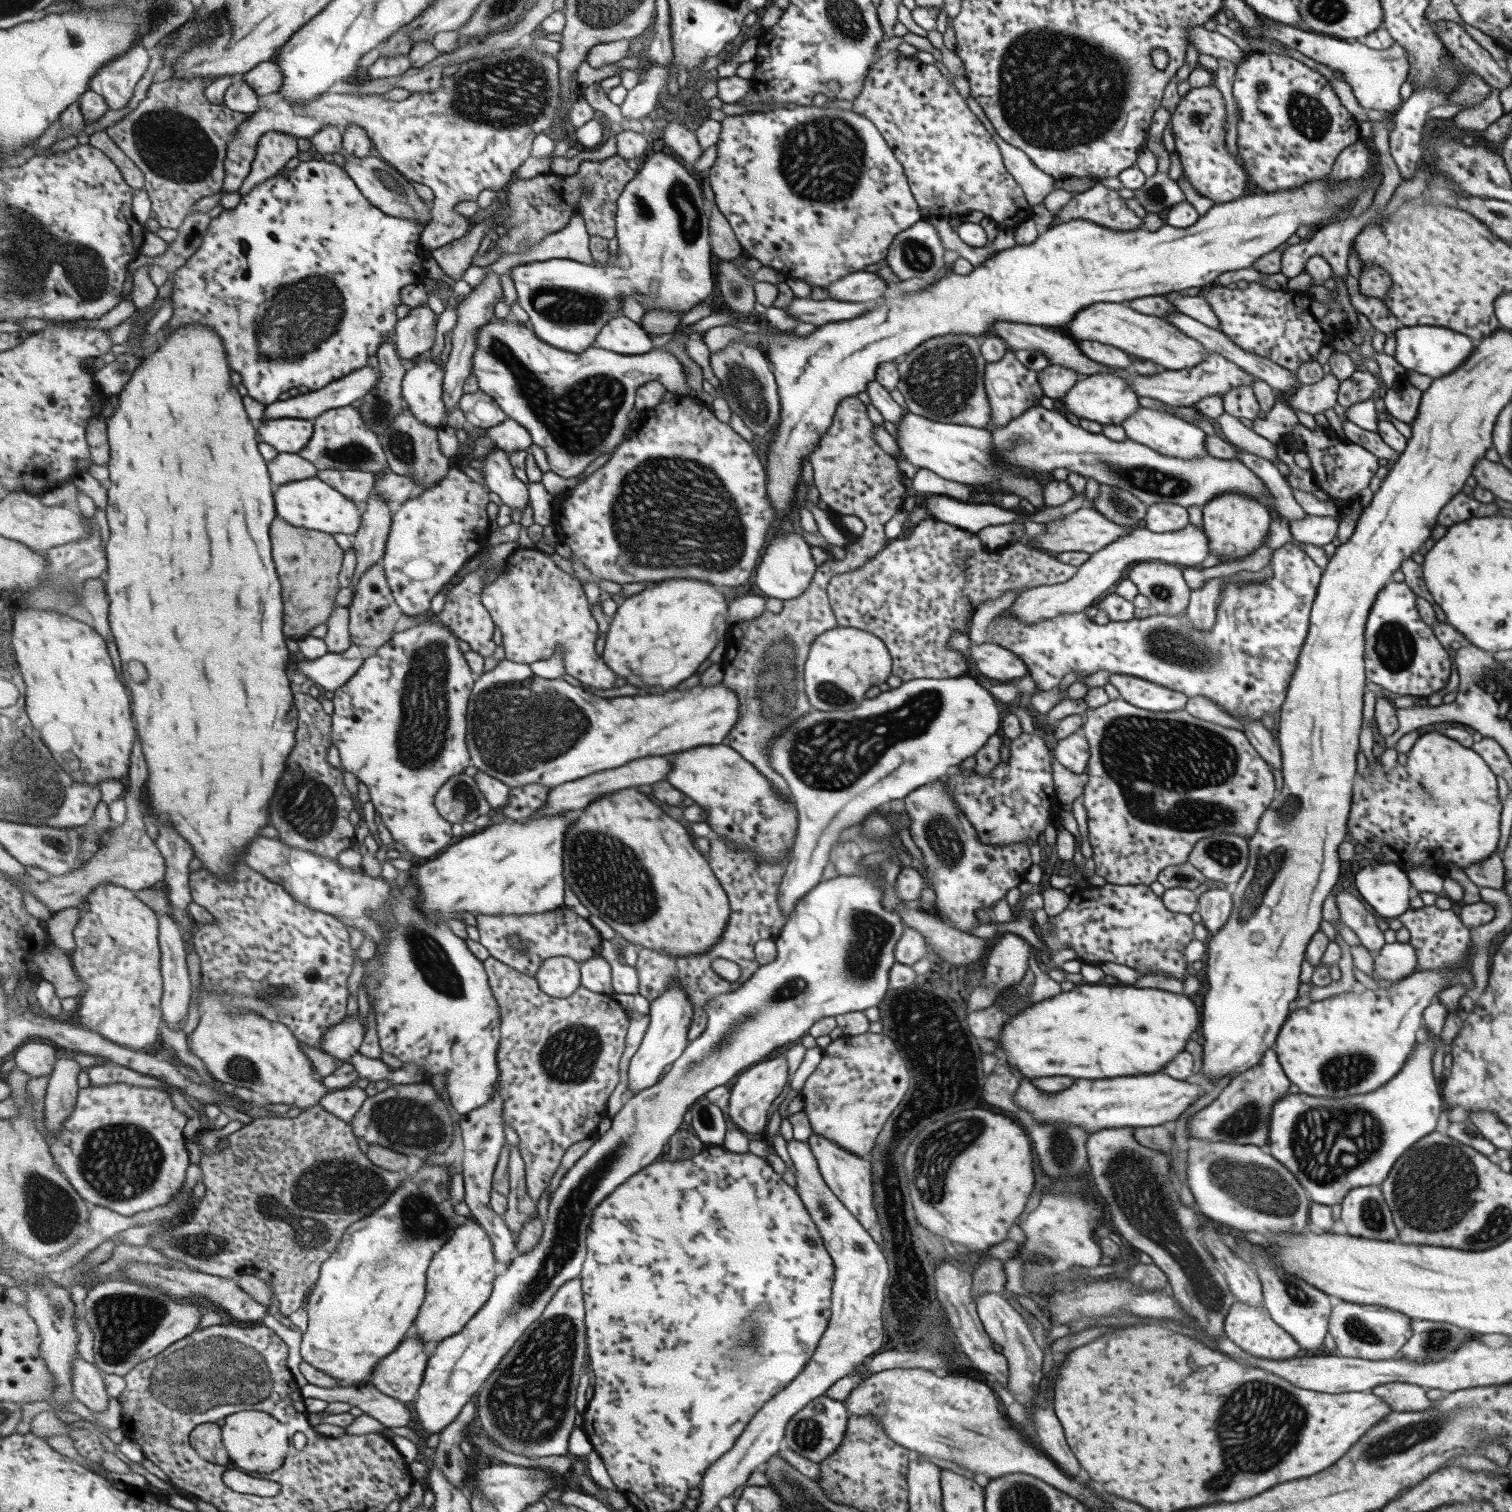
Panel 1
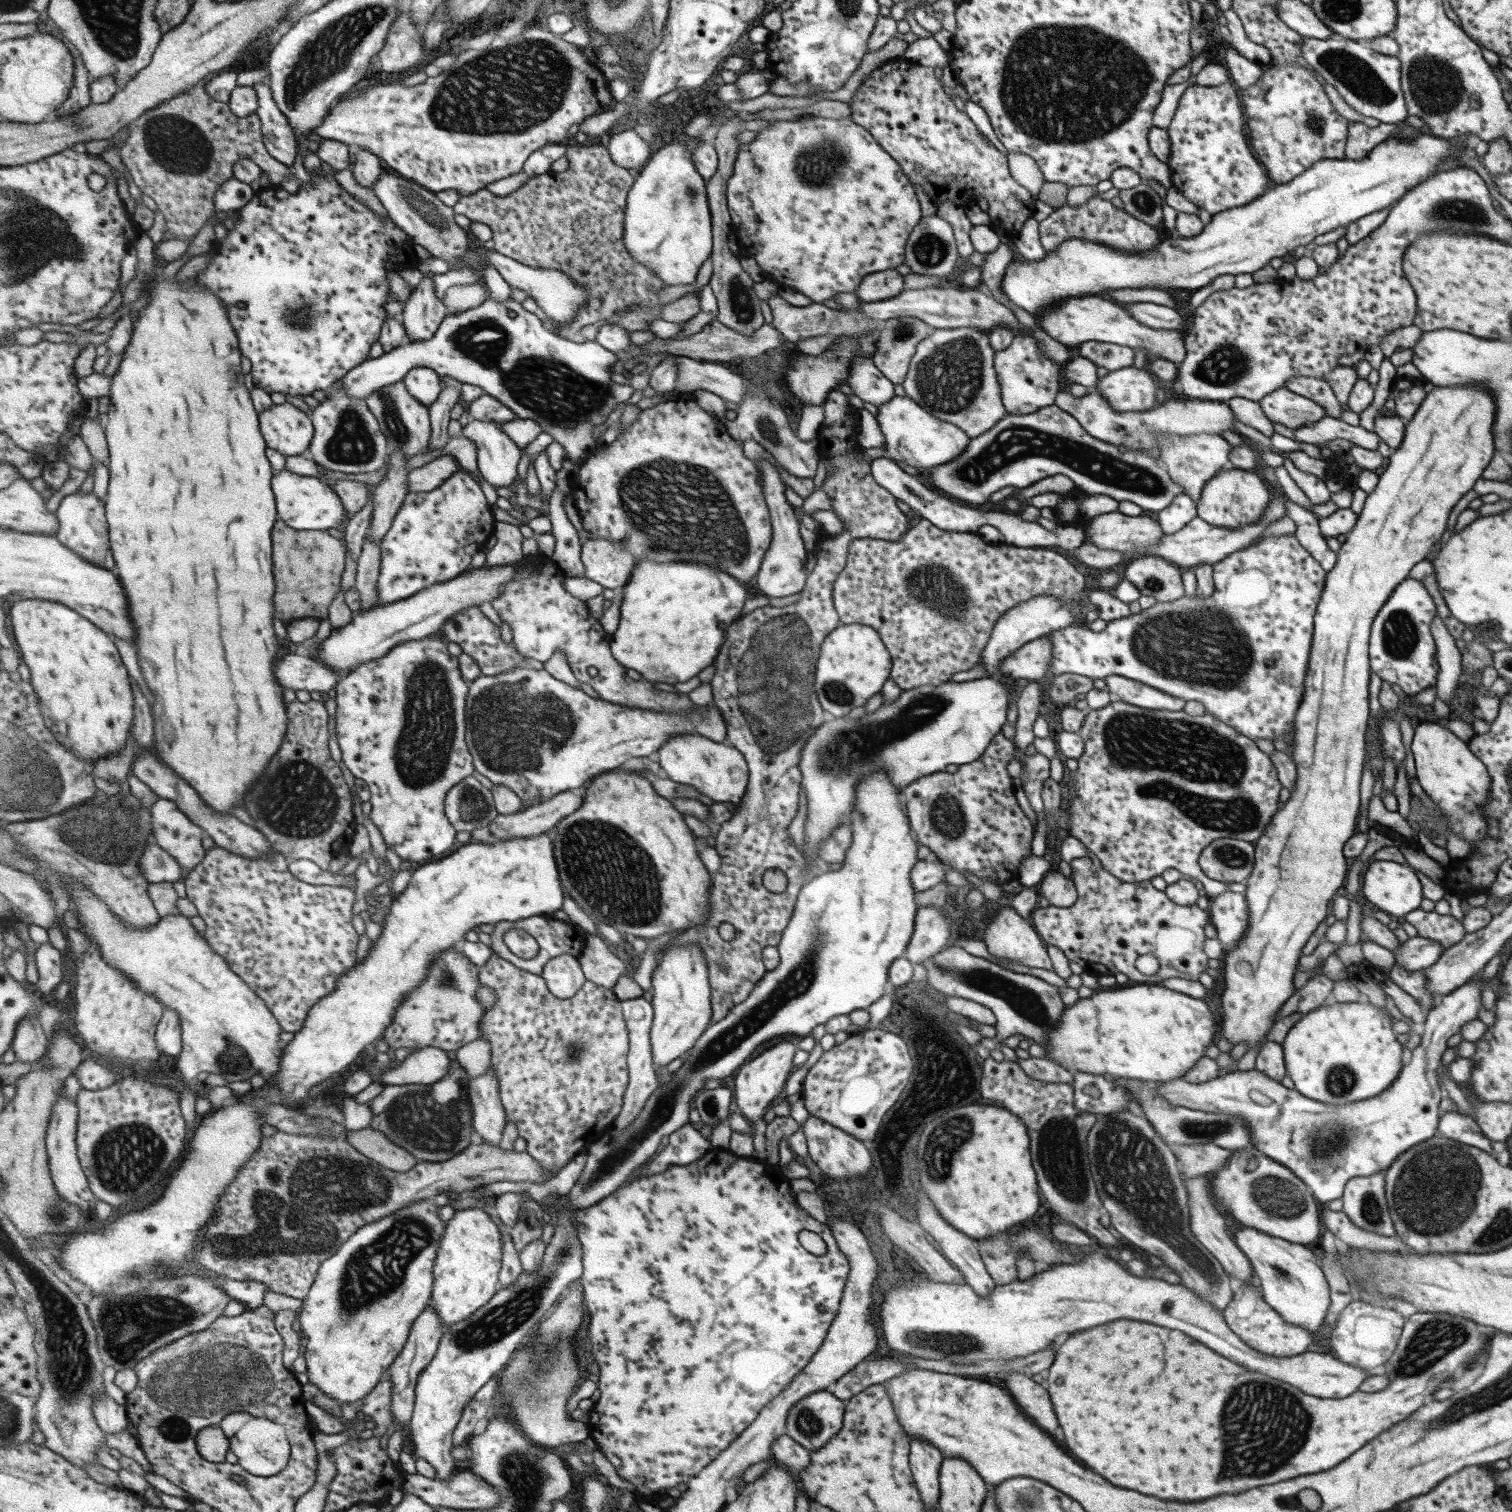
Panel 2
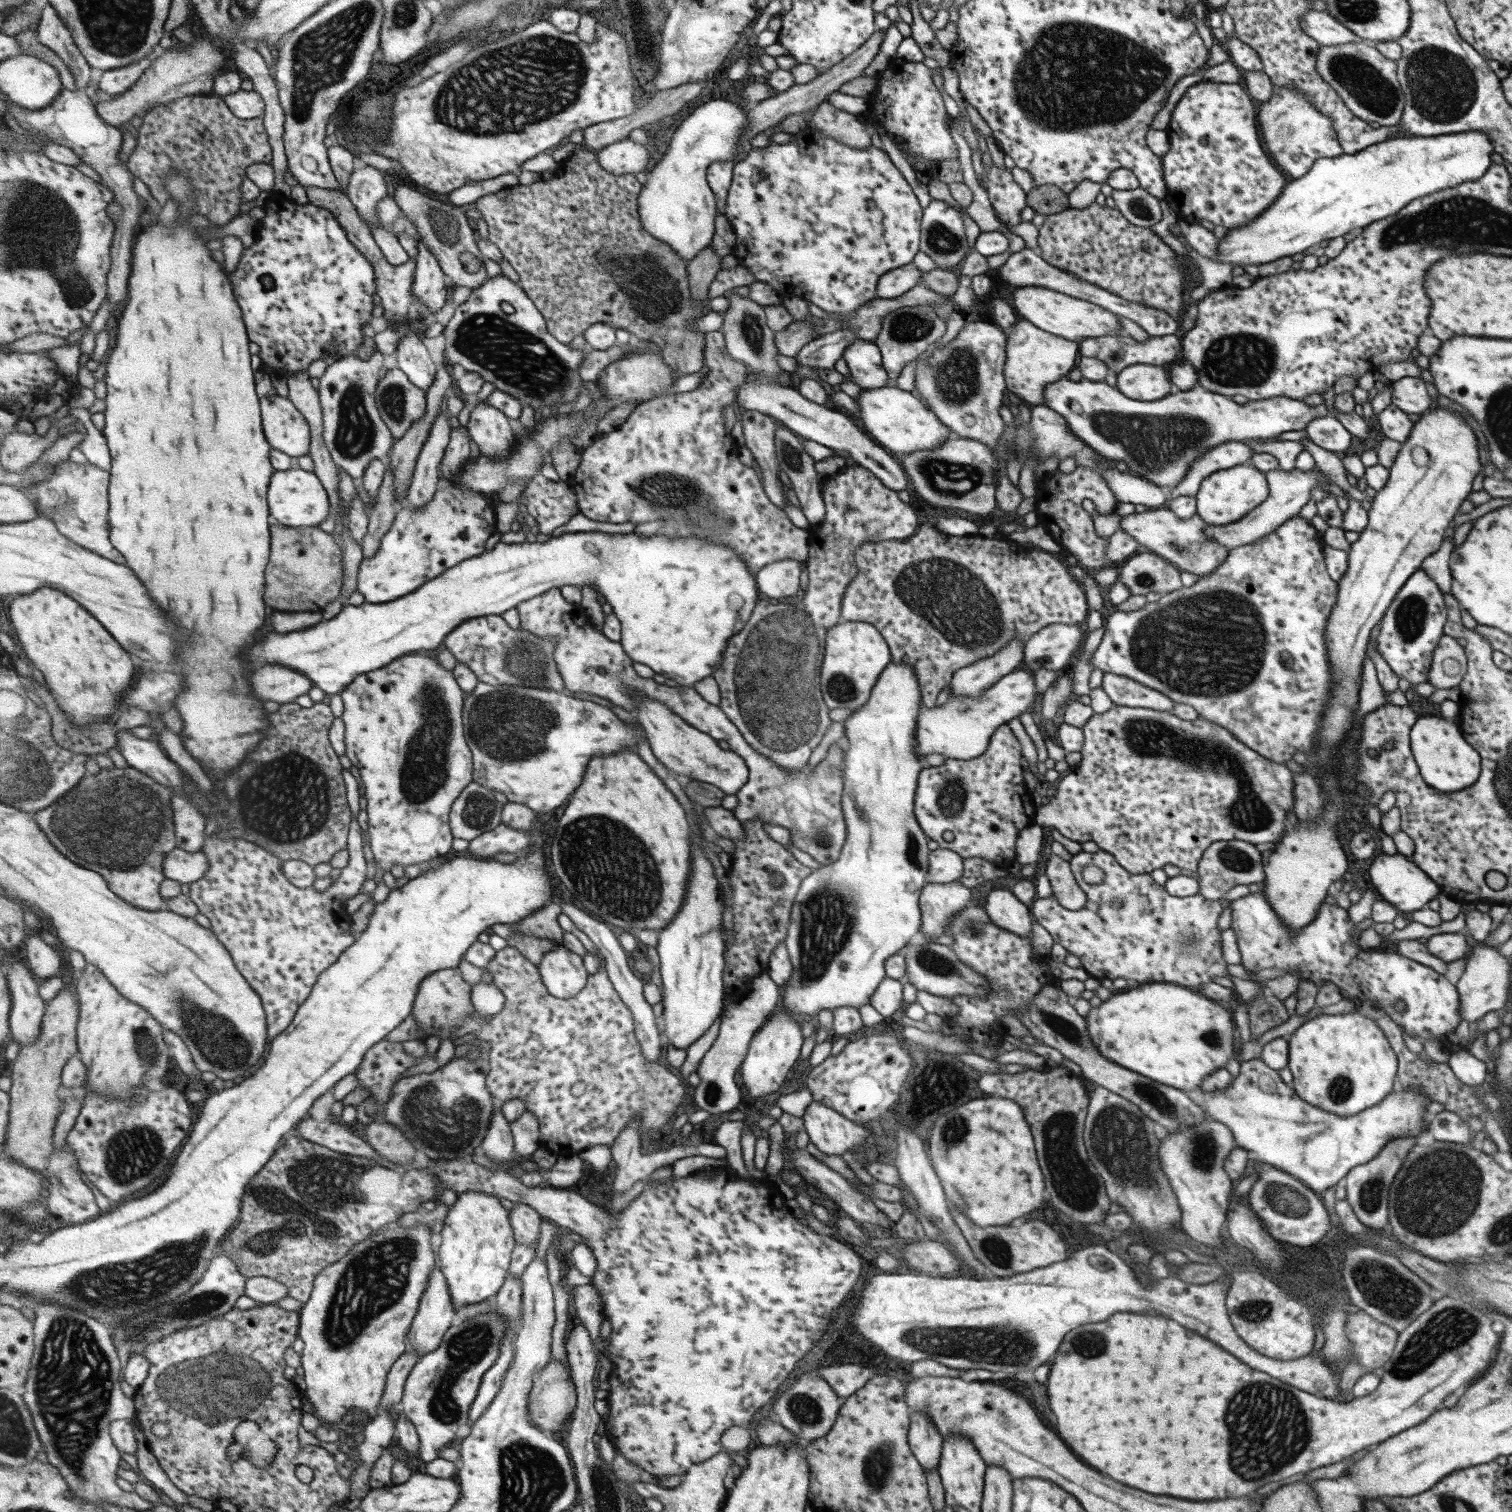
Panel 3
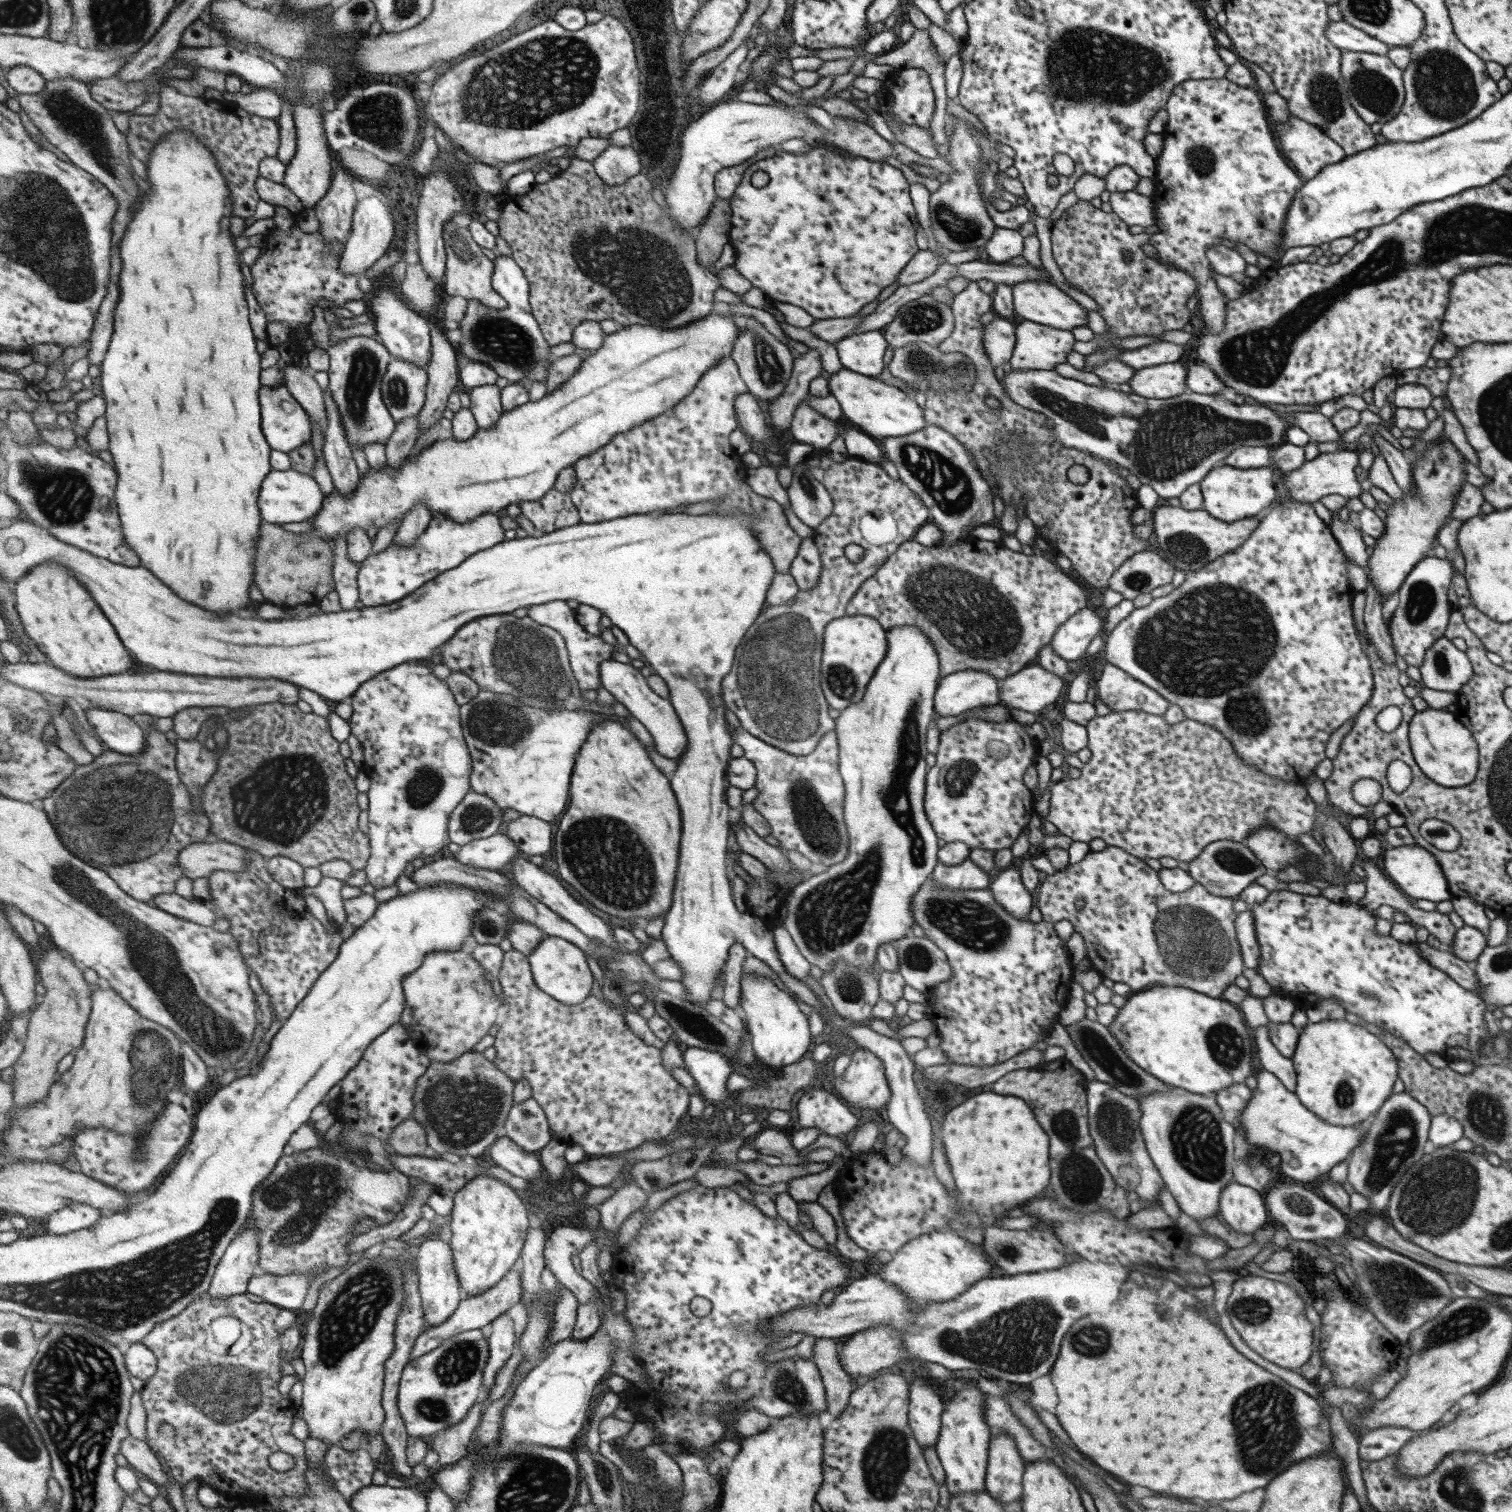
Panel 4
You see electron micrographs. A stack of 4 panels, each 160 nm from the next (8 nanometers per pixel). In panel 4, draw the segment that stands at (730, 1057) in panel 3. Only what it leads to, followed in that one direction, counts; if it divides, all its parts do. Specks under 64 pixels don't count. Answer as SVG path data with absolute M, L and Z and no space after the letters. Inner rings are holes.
M688 1047L684 1052L684 1060L687 1071L696 1078L697 1091L709 1104L719 1104L731 1098L731 1091L727 1090L727 1078L735 1069L725 1054Z

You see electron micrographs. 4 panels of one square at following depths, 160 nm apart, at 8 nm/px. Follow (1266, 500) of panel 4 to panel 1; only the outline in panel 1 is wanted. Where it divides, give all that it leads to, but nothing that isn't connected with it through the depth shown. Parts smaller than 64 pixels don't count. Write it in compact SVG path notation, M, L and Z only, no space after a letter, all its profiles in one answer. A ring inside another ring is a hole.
M1223 493L1202 506L1202 530L1207 537L1207 554L1221 558L1221 564L1250 555L1267 542L1273 513L1254 498L1241 493Z

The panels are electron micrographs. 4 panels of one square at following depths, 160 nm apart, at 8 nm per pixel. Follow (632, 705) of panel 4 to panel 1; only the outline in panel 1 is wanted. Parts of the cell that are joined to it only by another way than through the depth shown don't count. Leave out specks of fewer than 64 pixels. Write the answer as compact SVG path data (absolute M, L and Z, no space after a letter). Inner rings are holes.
M726 744L703 745L694 749L681 750L671 755L675 758L675 768L670 772L667 780L683 792L699 806L709 813L707 824L711 827L712 835L725 837L728 841L736 844L736 849L748 849L755 852L760 859L770 863L778 863L783 857L789 855L794 844L794 832L797 826L797 812L793 802L779 795L778 790L751 763L743 758L738 750Z

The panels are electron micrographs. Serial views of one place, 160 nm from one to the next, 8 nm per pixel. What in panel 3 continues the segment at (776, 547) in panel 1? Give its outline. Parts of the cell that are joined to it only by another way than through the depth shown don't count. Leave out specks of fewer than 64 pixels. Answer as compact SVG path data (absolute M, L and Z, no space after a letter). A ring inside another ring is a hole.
M739 410L743 413L743 448L751 455L749 460L757 462L757 468L763 474L763 490L775 506L783 506L783 488L777 484L777 449L774 438L778 423L766 414L754 410ZM793 559L771 562L755 573L755 583L761 596L777 599L791 597L799 589L801 563Z

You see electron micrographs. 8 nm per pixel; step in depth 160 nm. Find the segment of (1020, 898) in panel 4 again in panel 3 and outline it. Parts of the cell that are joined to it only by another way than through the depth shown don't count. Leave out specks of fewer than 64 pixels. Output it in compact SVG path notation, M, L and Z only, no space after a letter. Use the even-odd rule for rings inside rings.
M991 889L985 898L984 907L988 917L999 928L1020 937L1031 936L1030 909L1009 889Z

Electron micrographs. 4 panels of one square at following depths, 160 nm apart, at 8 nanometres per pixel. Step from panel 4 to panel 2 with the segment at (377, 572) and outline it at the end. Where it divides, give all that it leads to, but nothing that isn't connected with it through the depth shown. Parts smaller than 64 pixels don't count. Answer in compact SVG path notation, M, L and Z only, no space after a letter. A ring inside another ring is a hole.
M459 470L448 478L439 488L431 492L410 492L395 518L391 530L383 537L381 576L379 576L379 598L383 604L405 601L416 597L424 590L449 582L459 577L469 568L473 556L487 548L494 538L495 518L491 512L477 477L465 470Z

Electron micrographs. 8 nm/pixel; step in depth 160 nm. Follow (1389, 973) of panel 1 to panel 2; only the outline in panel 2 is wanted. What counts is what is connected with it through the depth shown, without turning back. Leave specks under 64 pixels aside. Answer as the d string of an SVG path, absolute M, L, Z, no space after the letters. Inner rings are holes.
M1415 935L1401 942L1400 948L1394 951L1395 962L1405 970L1418 971L1431 966L1444 951L1444 948L1430 938Z

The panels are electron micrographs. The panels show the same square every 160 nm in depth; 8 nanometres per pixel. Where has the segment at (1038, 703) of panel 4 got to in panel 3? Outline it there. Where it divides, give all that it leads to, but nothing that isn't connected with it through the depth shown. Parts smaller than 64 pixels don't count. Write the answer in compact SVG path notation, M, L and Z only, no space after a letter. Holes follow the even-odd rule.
M1018 667L999 678L980 696L949 696L939 707L920 704L915 725L916 755L922 762L927 754L943 754L947 758L961 760L975 758L986 749L995 727L1028 710L1035 696L1033 673Z

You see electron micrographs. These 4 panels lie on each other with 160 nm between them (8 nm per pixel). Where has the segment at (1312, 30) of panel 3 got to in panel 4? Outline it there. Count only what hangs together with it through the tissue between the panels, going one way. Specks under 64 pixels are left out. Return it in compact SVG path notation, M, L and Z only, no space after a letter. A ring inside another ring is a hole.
M1331 21L1326 26L1325 38L1342 51L1368 53L1384 56L1389 47L1383 42L1364 34L1362 30L1347 24L1345 21Z

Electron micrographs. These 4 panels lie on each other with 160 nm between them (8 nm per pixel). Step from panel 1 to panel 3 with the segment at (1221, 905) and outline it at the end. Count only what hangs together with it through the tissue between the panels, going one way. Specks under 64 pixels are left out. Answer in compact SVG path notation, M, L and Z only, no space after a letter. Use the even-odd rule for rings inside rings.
M1261 888L1226 904L1231 908L1229 929L1236 936L1240 963L1252 976L1265 981L1294 972L1298 978L1312 982L1317 988L1324 982L1330 982L1340 990L1343 998L1375 1003L1395 1025L1403 1029L1405 1035L1420 1040L1437 1038L1447 1044L1445 1038L1461 1022L1455 985L1428 966L1397 952L1362 950L1357 939L1353 940L1356 924L1349 920L1345 909L1323 903L1308 925L1292 931L1270 909L1271 905ZM1397 1000L1403 1002L1403 1012L1393 1010Z

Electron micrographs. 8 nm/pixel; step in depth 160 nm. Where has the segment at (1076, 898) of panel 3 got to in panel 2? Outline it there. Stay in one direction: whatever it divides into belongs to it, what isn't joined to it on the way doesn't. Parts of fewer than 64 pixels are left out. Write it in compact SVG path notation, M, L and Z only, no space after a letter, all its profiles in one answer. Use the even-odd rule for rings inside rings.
M1048 870L1040 880L1039 895L1044 896L1051 906L1068 907L1077 898L1074 882L1059 871Z

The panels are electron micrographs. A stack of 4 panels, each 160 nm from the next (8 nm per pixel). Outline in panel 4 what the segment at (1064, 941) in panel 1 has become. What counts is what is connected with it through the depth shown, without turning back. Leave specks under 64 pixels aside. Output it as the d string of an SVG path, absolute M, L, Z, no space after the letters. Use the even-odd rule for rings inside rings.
M1105 845L1101 851L1089 852L1075 864L1068 865L1065 870L1055 871L1047 875L1037 888L1037 902L1035 902L1042 919L1047 922L1057 922L1058 920L1068 920L1074 928L1074 931L1081 934L1086 948L1086 956L1090 962L1091 968L1095 969L1102 978L1109 978L1113 982L1123 982L1127 984L1131 991L1147 990L1153 986L1185 986L1189 990L1194 990L1199 994L1210 998L1221 998L1223 991L1231 984L1233 980L1242 974L1244 964L1240 955L1240 948L1236 941L1234 929L1234 920L1237 914L1233 912L1233 898L1223 898L1209 894L1203 886L1195 883L1187 890L1172 893L1165 890L1165 887L1158 879L1158 873L1146 865L1141 859L1132 857L1119 847ZM1076 900L1082 900L1080 909L1076 909Z

